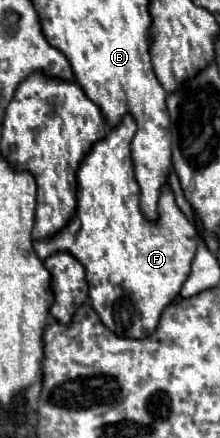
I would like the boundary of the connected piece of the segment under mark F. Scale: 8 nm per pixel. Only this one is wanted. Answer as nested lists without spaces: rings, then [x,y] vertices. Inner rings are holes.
[[[124,116],[122,124],[112,128],[110,134],[96,142],[90,154],[82,160],[78,170],[78,208],[74,218],[68,222],[64,230],[60,230],[50,240],[34,242],[34,250],[40,260],[46,260],[58,250],[66,250],[72,254],[86,270],[86,280],[90,286],[90,300],[92,308],[98,312],[102,324],[112,330],[120,338],[148,338],[158,328],[158,320],[166,306],[178,296],[184,280],[190,272],[190,262],[196,254],[198,234],[196,228],[186,220],[186,216],[178,210],[172,190],[166,186],[160,202],[158,212],[160,218],[156,224],[150,224],[140,212],[140,188],[134,180],[134,168],[130,160],[130,140],[134,136],[134,120],[132,116]]]

